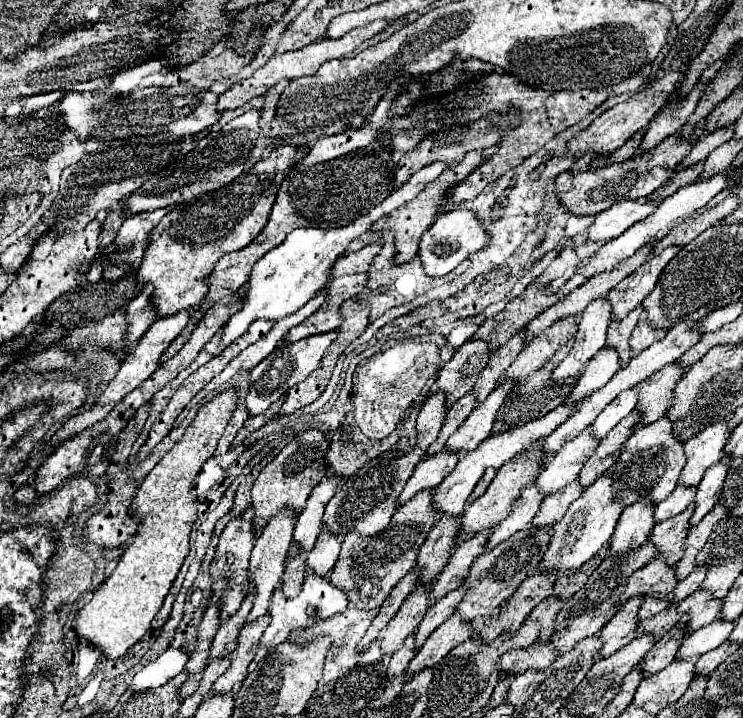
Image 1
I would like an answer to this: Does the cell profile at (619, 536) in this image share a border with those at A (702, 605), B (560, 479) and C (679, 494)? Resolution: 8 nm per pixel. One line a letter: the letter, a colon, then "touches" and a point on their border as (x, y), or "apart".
A: apart
B: apart
C: touches (653, 515)

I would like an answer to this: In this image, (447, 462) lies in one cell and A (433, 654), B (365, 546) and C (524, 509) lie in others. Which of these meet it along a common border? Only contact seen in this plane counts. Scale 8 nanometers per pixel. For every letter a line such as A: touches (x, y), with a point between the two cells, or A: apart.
A: apart
B: touches (413, 495)
C: apart

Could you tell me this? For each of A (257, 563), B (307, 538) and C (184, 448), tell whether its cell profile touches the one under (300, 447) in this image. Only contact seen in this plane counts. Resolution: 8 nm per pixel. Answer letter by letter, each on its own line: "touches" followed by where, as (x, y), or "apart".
A: touches (276, 514)
B: touches (310, 494)
C: apart

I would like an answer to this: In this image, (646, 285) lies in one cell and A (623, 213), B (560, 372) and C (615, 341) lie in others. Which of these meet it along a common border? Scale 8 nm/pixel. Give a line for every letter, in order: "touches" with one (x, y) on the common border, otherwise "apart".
A: apart
B: touches (610, 307)
C: touches (626, 314)

